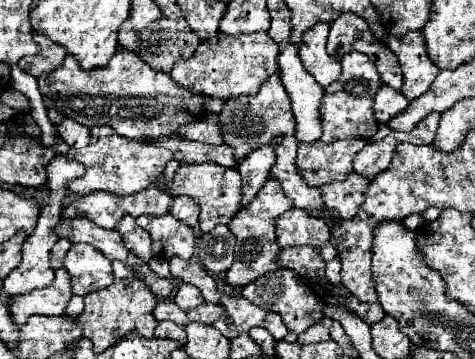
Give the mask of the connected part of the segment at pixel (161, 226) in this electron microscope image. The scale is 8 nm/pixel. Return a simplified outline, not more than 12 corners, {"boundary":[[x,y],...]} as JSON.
{"boundary":[[171,214],[139,216],[137,226],[149,232],[153,256],[195,252],[195,234]]}

